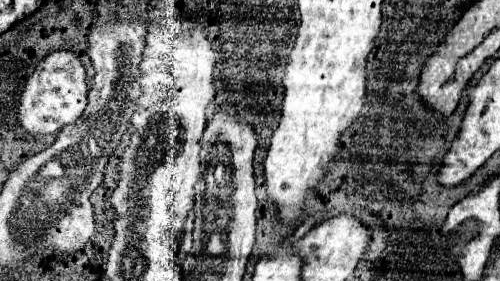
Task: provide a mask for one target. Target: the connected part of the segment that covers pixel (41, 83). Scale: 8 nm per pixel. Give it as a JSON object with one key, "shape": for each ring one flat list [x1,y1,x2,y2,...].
{"shape":[[54,50,40,60,34,72,28,76,26,86,20,94,18,124,28,134,56,134,62,126,76,122,84,114,88,102,86,68,74,50]]}

